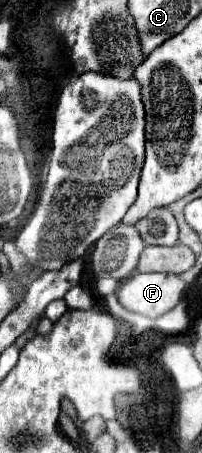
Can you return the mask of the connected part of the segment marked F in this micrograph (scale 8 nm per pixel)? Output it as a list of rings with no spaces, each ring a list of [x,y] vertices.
[[[135,273],[121,283],[117,299],[129,311],[159,317],[181,301],[185,285],[173,273]]]

